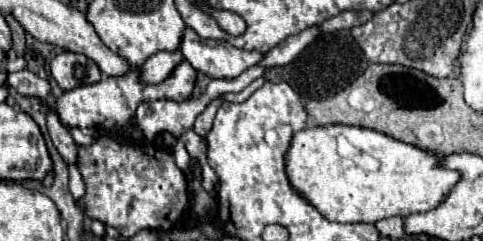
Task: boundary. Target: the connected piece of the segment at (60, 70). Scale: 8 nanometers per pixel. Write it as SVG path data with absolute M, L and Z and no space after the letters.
M68 50L50 60L50 72L62 90L72 90L82 84L96 84L102 78L102 72L94 60Z

